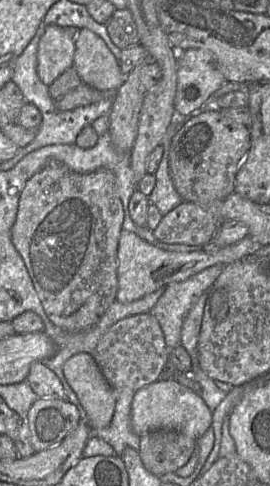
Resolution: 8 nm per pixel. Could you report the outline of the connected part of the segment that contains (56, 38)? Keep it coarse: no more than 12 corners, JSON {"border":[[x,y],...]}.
{"border":[[47,25],[37,74],[50,85],[73,66],[75,39]]}

